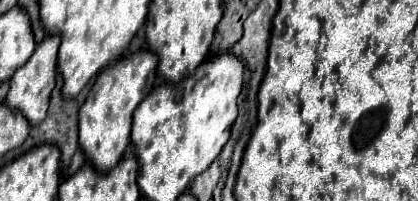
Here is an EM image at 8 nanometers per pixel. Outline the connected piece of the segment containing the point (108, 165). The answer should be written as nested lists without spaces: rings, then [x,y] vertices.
[[[139,50],[113,66],[107,66],[89,90],[87,100],[79,108],[79,146],[97,170],[107,172],[115,168],[127,150],[131,142],[133,110],[145,98],[145,92],[153,88],[157,78],[157,62],[159,60],[151,52]]]

